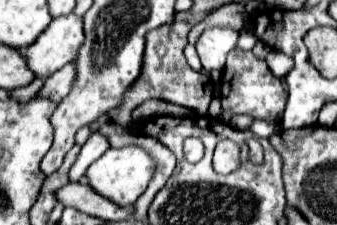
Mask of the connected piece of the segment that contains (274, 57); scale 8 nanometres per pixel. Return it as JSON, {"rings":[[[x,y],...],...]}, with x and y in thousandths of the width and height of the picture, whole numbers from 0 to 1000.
{"rings":[[[801,231],[795,240],[795,258],[789,258],[789,284],[807,302],[807,329],[819,329],[825,347],[843,347],[861,311],[866,311],[866,293],[872,293],[872,267],[866,258],[855,258],[849,240],[831,240],[831,231]]]}

